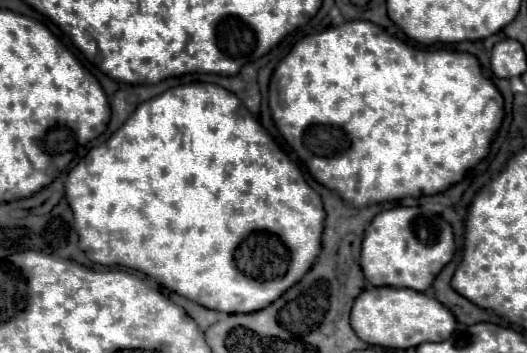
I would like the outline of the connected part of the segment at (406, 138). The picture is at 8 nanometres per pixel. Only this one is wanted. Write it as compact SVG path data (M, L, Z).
M350 20L340 26L332 26L324 32L310 34L302 38L290 54L278 64L278 68L272 74L270 80L270 110L274 116L274 122L284 136L284 140L292 146L292 150L306 162L310 174L314 180L324 184L328 190L336 192L340 198L354 206L368 206L378 202L390 202L400 200L406 196L418 198L418 194L438 194L454 186L464 178L464 174L474 168L480 160L486 158L490 140L496 134L496 130L502 124L504 118L504 98L498 92L498 88L492 84L492 80L482 76L480 62L474 54L468 52L452 52L452 50L428 50L410 46L406 42L400 42L392 36L388 36L378 24L366 22L366 20Z

